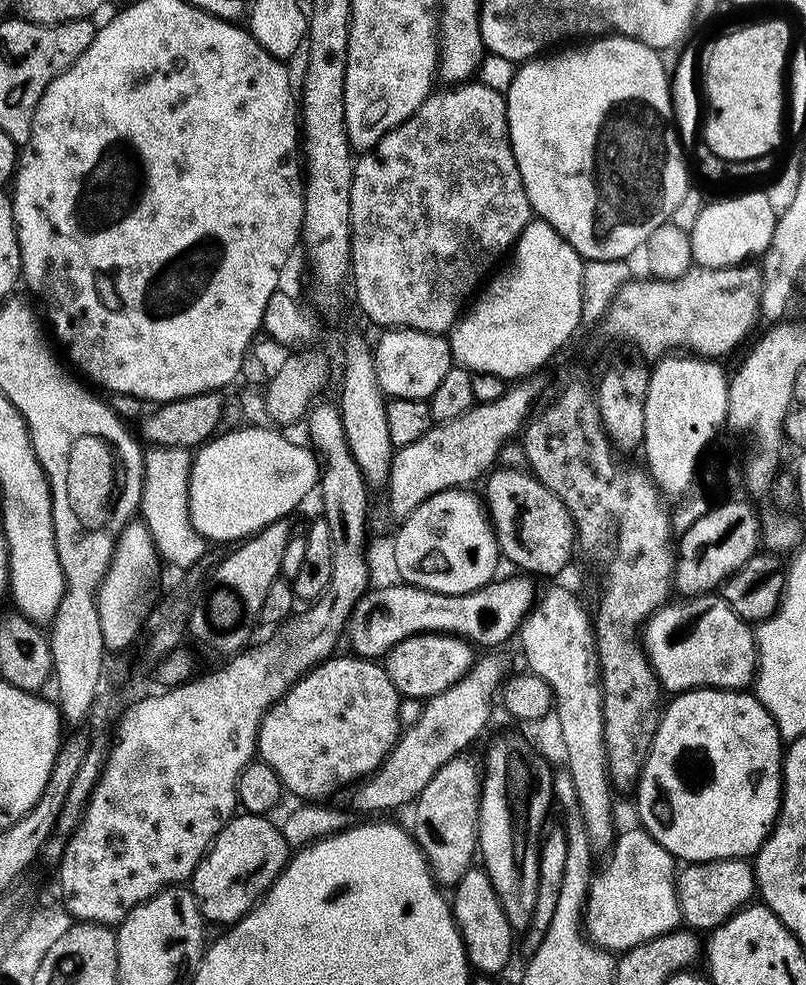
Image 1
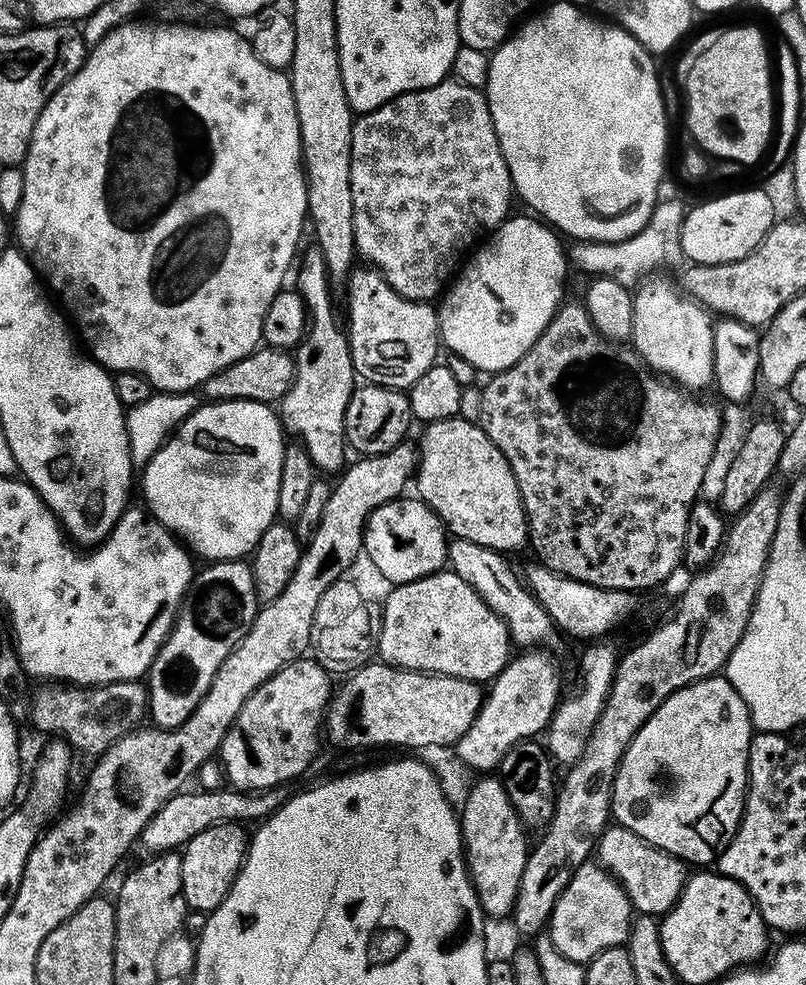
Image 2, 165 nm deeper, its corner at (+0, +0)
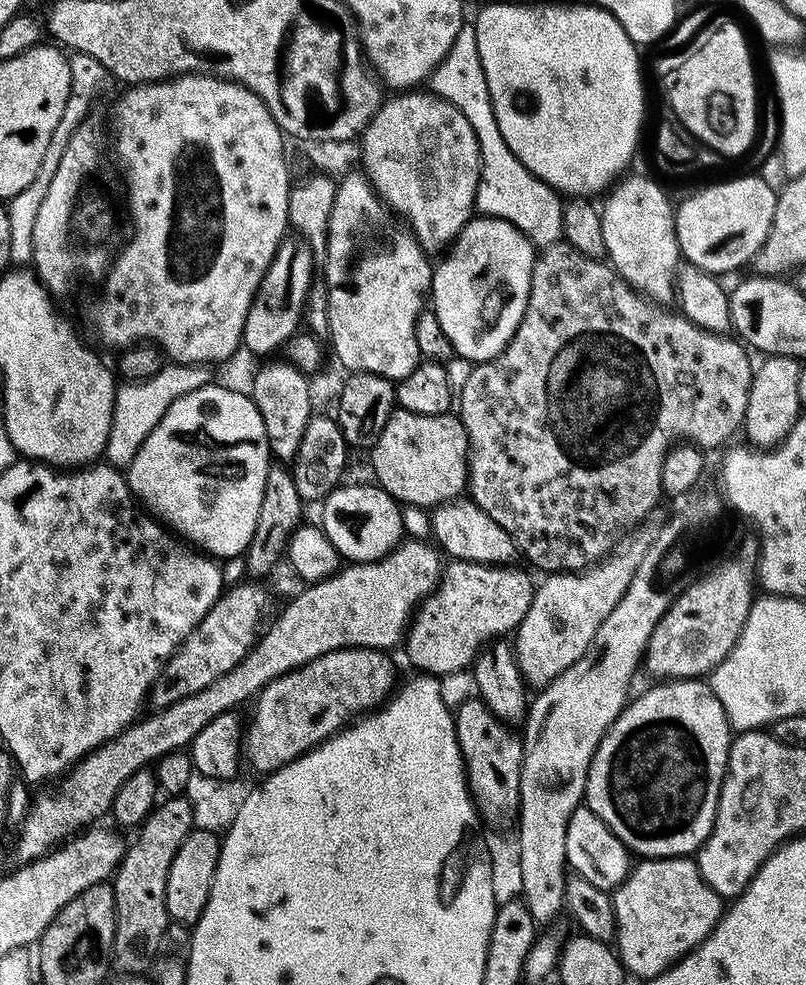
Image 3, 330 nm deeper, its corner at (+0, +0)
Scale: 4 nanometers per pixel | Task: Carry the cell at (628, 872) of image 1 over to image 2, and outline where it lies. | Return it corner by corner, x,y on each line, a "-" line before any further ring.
587,860
571,876
555,903
546,933
563,961
587,965
602,950
627,943
632,921
632,907
621,884
600,864

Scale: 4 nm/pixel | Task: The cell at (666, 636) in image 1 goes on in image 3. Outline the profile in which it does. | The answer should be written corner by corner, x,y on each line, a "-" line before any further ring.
457,498
447,504
437,504
431,509
431,535
435,543
445,553
449,552
452,560
473,560
475,564
491,564
493,566
508,566
517,559
516,543
477,505
468,498

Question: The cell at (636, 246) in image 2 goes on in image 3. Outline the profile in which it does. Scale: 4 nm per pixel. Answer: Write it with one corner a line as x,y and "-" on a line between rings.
465,26
458,30
454,46
450,46
444,61
432,72
430,88
435,95
458,106
458,110
466,114
470,126
474,126
474,134
480,143
480,185
476,190
475,211
482,216
510,222
537,249
543,250
551,244
561,243
564,231
561,197
546,182
526,170
526,166
518,162
510,146
506,146
506,138
502,137
502,130
498,129
498,122
494,118
490,90
486,86
478,54
475,27

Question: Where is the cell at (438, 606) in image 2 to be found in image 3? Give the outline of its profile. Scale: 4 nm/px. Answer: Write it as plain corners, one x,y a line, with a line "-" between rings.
452,560
449,565
443,569
440,583
421,600
406,629
413,669
437,678
465,671
485,645
504,638
507,632
515,633
530,610
534,591
534,580
516,566
475,564
473,560

